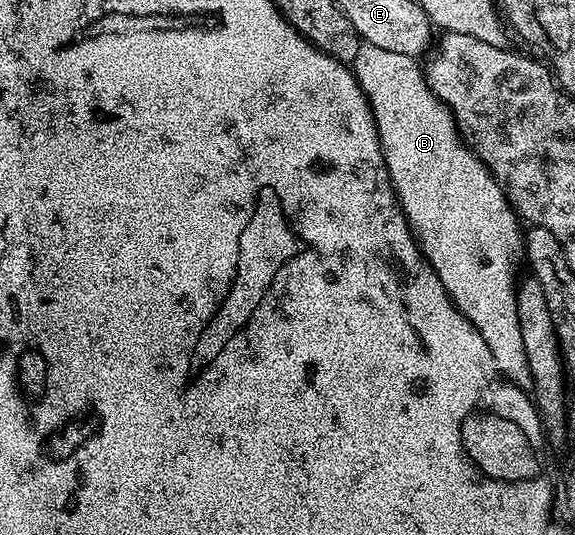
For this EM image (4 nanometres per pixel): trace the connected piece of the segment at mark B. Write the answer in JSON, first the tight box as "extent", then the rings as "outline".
{"extent":[353,42,532,388],"outline":[[[360,42],[357,49],[357,57],[353,64],[355,79],[359,82],[359,88],[365,93],[375,118],[377,133],[383,150],[383,163],[387,167],[387,176],[391,178],[391,187],[395,190],[397,198],[399,198],[399,207],[403,210],[403,216],[406,217],[407,224],[411,226],[411,233],[414,235],[416,243],[419,244],[420,251],[422,251],[423,256],[426,257],[428,263],[437,273],[441,285],[445,285],[445,289],[449,293],[449,297],[454,301],[456,309],[475,326],[477,333],[481,333],[481,337],[485,337],[485,345],[489,345],[489,353],[493,353],[493,361],[503,378],[508,379],[511,383],[516,383],[521,388],[530,388],[532,386],[532,377],[530,369],[527,367],[524,342],[521,341],[521,326],[517,317],[517,297],[515,296],[517,278],[515,279],[515,271],[511,268],[515,263],[515,254],[518,251],[520,254],[525,247],[525,239],[521,234],[521,220],[511,207],[511,203],[507,199],[507,194],[503,192],[501,184],[491,176],[490,169],[463,142],[459,135],[459,130],[455,128],[455,119],[451,116],[451,110],[429,89],[424,68],[419,62],[420,60],[416,56],[406,55],[405,53],[392,53],[391,50],[380,49],[378,45],[373,45],[372,43]]]}

